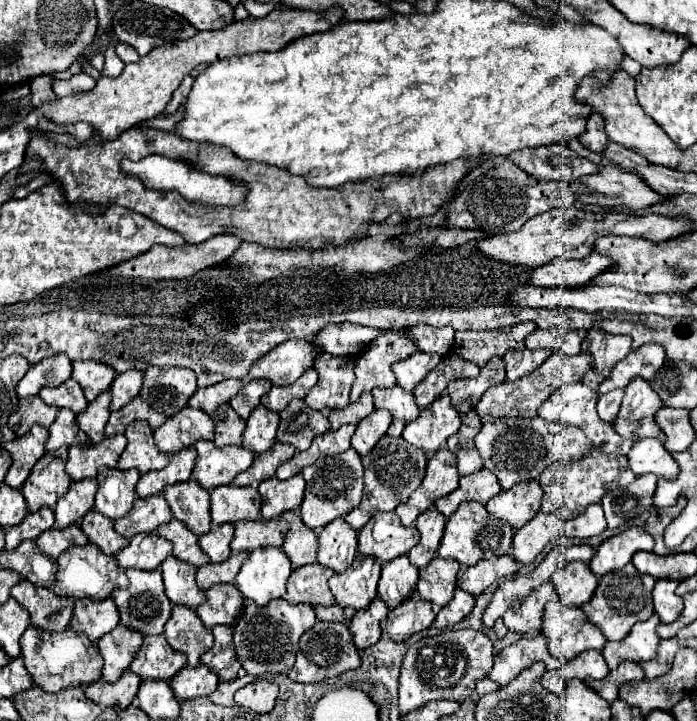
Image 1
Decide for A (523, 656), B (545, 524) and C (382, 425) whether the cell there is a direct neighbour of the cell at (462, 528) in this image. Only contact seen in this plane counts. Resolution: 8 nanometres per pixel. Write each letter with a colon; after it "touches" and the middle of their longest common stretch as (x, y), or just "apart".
A: apart
B: touches (511, 542)
C: apart

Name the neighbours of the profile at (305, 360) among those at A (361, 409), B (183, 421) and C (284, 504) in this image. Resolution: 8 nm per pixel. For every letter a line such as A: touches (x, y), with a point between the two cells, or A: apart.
A: apart
B: apart
C: apart

